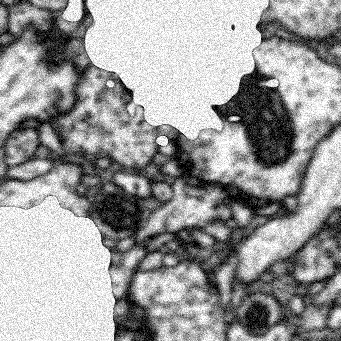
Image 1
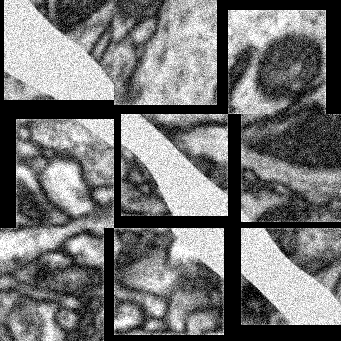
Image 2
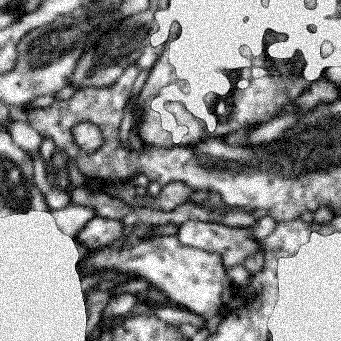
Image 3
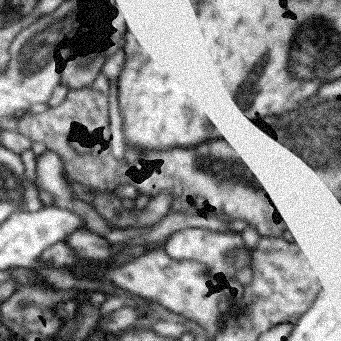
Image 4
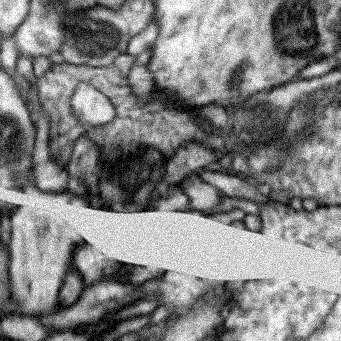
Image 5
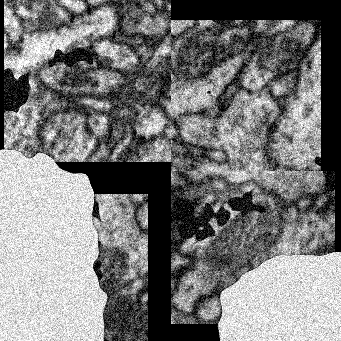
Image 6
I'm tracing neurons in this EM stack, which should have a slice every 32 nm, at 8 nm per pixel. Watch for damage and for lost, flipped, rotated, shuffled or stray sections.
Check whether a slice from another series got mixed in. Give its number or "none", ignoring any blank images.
1

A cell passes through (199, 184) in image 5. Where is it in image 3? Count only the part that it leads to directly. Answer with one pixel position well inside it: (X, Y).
(233, 245)

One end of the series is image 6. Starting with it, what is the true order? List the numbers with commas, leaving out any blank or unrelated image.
6, 2, 4, 3, 5

